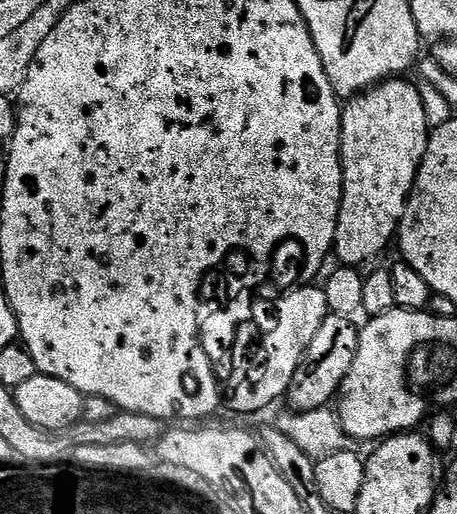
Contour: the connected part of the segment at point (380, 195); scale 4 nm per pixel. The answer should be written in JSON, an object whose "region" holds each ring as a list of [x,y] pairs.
{"region":[[[403,77],[388,81],[363,91],[343,103],[340,116],[340,163],[344,173],[344,195],[340,201],[334,258],[337,263],[353,268],[363,267],[363,262],[376,258],[388,245],[393,245],[400,229],[400,221],[412,194],[412,185],[428,147],[430,127],[426,108],[422,108],[419,85],[404,82]]]}

